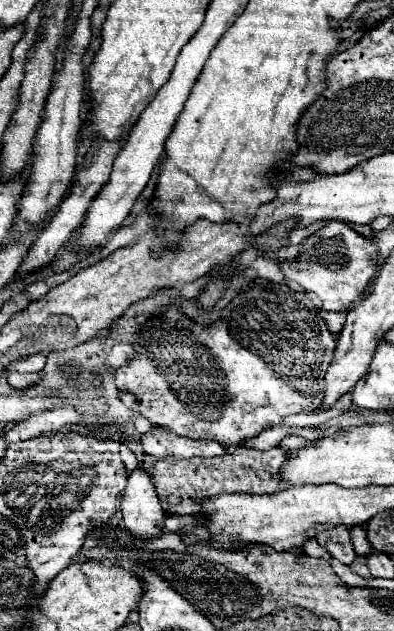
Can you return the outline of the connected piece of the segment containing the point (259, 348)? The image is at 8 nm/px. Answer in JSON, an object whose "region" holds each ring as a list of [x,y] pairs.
{"region":[[[279,283],[279,289],[263,289],[259,285],[255,285],[255,291],[241,291],[227,307],[225,307],[225,317],[221,317],[219,321],[215,321],[209,327],[201,327],[193,321],[189,321],[187,317],[183,317],[181,313],[173,311],[173,307],[169,307],[165,313],[161,313],[159,317],[139,317],[135,319],[139,323],[139,333],[137,333],[137,345],[143,347],[141,353],[135,353],[135,357],[131,357],[125,365],[121,365],[115,371],[115,381],[117,381],[117,389],[119,391],[127,391],[135,397],[137,405],[139,405],[139,413],[151,423],[151,427],[155,429],[165,429],[169,433],[177,433],[189,439],[213,439],[223,447],[239,447],[243,445],[247,439],[257,437],[261,431],[279,425],[287,415],[295,415],[295,413],[303,413],[303,411],[313,411],[321,407],[321,401],[325,397],[325,373],[329,369],[329,361],[333,361],[333,345],[335,339],[329,333],[323,315],[319,313],[319,309],[315,307],[315,303],[309,299],[309,295],[305,291],[291,291],[285,283]]]}

